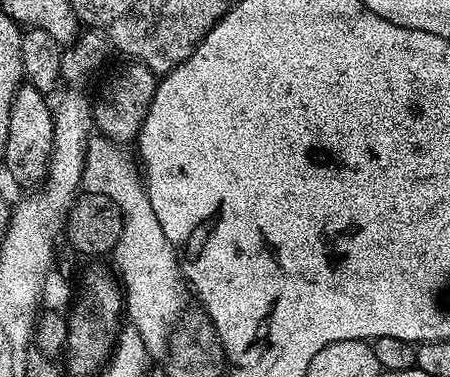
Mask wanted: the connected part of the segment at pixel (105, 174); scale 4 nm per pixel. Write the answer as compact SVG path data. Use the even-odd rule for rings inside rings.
M103 136L87 142L81 189L88 194L108 196L108 200L120 208L122 235L112 251L112 259L118 269L116 278L124 295L124 314L128 322L140 332L148 352L152 356L162 356L167 353L168 335L176 319L183 313L182 301L187 294L180 277L180 254L168 236L164 236L160 220L156 220L156 211L152 209L152 200L148 200L139 163L133 157L130 159L122 150L125 149L119 143Z

